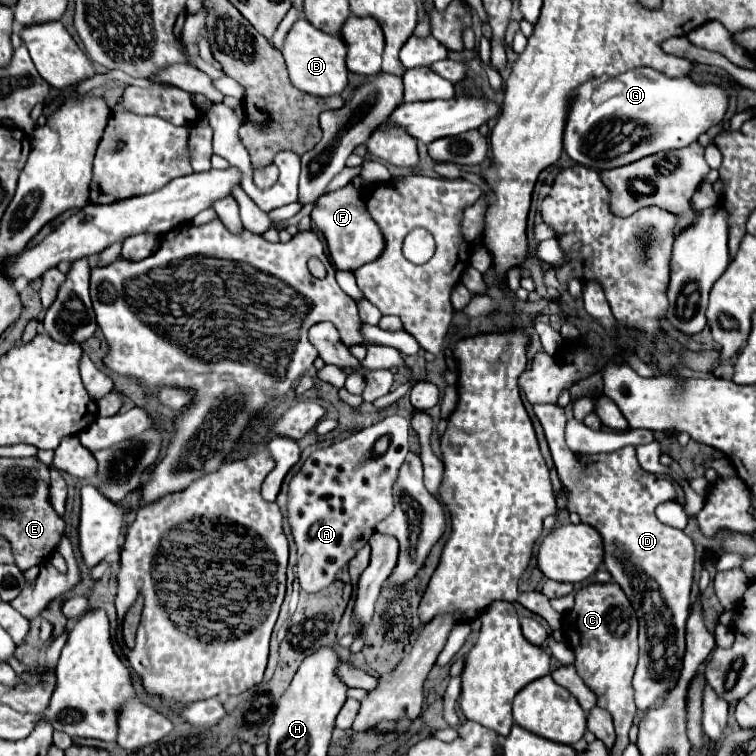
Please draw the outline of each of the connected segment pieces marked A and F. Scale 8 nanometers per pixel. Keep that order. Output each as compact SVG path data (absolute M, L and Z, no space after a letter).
M401 415L385 417L383 421L351 433L347 439L337 441L329 447L313 451L303 467L289 481L287 491L287 521L291 535L297 545L297 577L299 585L307 593L317 593L335 581L335 575L367 545L375 533L379 521L389 517L393 511L393 483L409 453L409 423Z
M353 183L337 189L337 191L321 195L311 211L311 221L313 221L313 227L325 237L329 255L337 269L355 271L357 267L361 267L369 261L375 261L385 247L381 229L369 217L363 193L359 189L353 189Z

